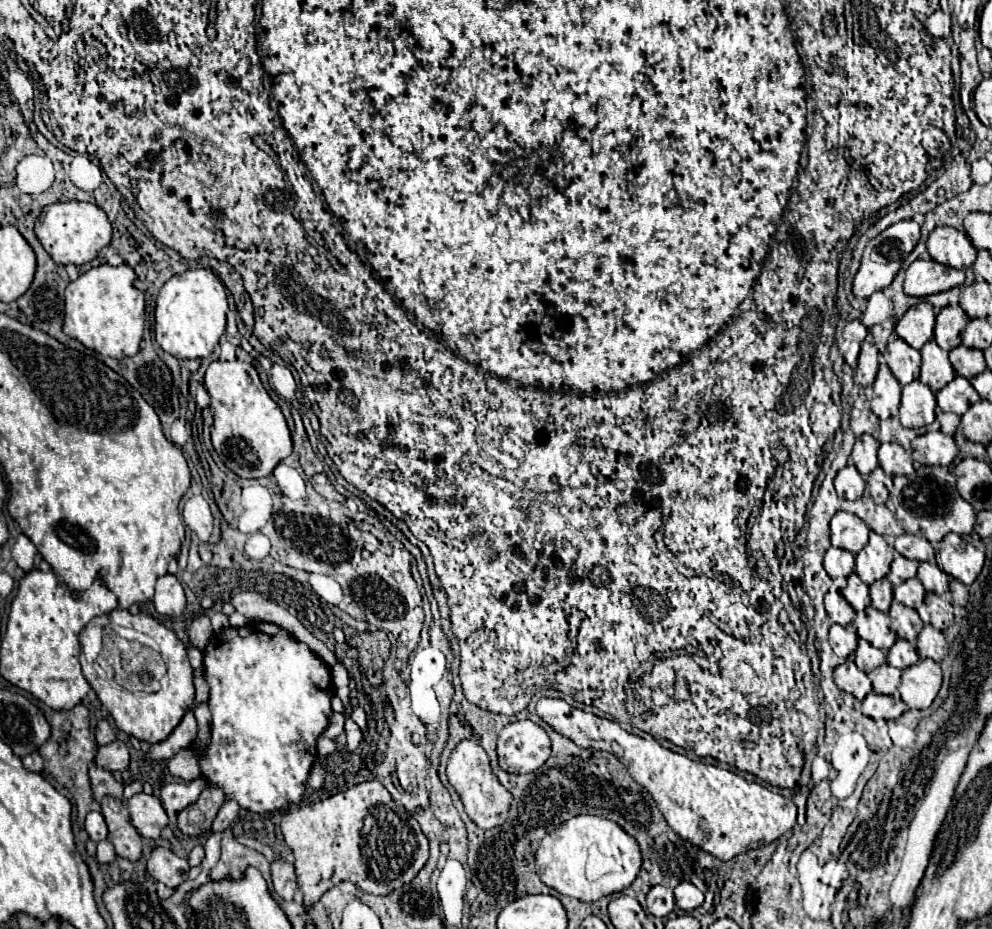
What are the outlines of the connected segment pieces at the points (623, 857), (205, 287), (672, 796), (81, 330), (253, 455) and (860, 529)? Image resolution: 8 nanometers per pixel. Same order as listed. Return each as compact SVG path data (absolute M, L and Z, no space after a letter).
M580 814L574 816L566 822L562 822L556 830L548 832L538 850L536 850L536 872L540 876L540 880L554 888L556 892L560 892L562 896L570 896L582 902L596 902L602 896L610 896L616 894L624 888L628 888L636 876L640 874L642 868L642 852L638 848L638 842L618 824L614 824L612 820L606 820L602 816L590 816L590 814Z
M188 270L172 276L158 292L156 298L156 320L154 334L156 342L164 352L174 358L196 358L202 360L212 354L220 336L226 330L226 288L212 270Z
M540 698L536 714L574 744L612 752L628 768L630 776L652 794L670 828L720 860L762 848L796 824L796 804L782 794L748 782L726 768L694 762L678 752L666 750L654 738L642 738L622 730L614 720L582 712L558 698Z
M100 264L80 274L78 280L70 282L66 288L64 306L64 334L82 342L86 348L122 360L138 352L142 332L144 332L144 294L132 286L136 274L130 266L122 264L118 268Z
M216 360L206 370L204 386L210 394L210 408L214 412L212 444L220 460L240 478L264 478L272 474L276 464L290 456L292 438L284 414L268 396L256 368L242 360Z
M836 512L830 520L830 540L834 548L844 548L848 552L860 552L868 542L870 528L854 516L852 512Z

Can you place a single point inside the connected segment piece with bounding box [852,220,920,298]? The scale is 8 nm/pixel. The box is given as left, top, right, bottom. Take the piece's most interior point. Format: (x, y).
(883, 256)

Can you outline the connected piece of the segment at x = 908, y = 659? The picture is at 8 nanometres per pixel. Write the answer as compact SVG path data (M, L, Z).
M896 640L896 644L888 650L888 664L894 668L908 668L920 660L916 648L908 640Z

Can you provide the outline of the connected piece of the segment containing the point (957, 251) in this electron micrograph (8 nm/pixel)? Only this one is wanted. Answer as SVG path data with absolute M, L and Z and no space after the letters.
M940 226L930 232L928 252L936 262L962 270L970 268L976 260L976 248L970 238L952 226Z

